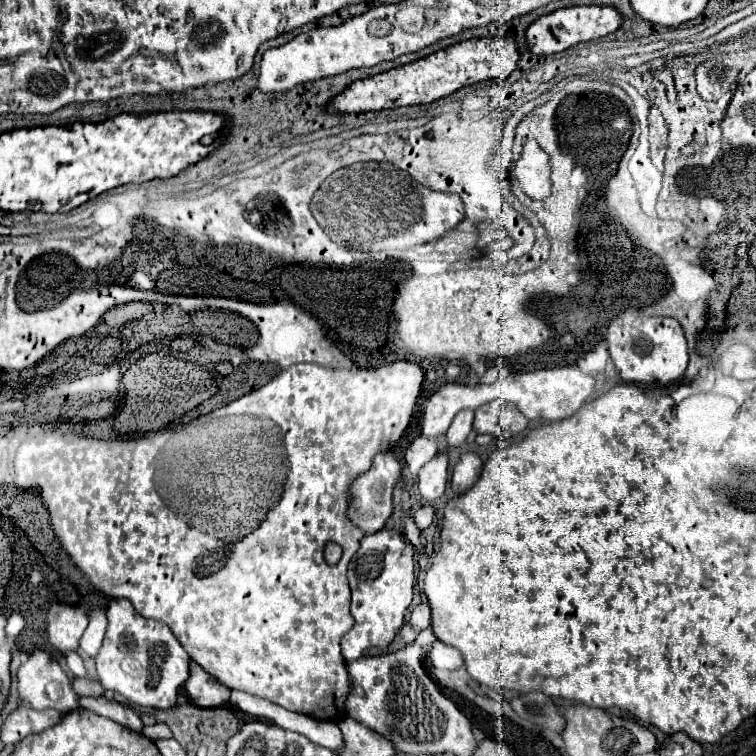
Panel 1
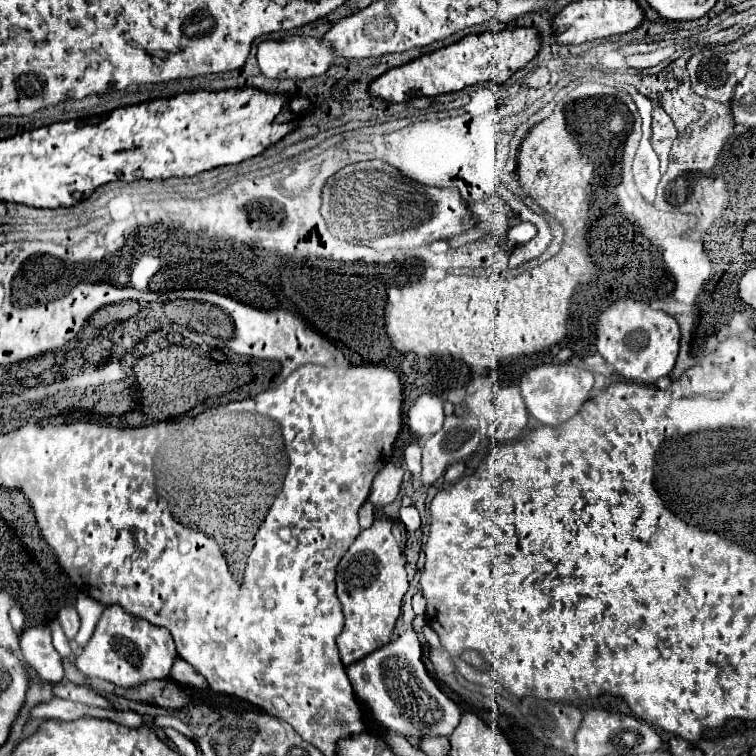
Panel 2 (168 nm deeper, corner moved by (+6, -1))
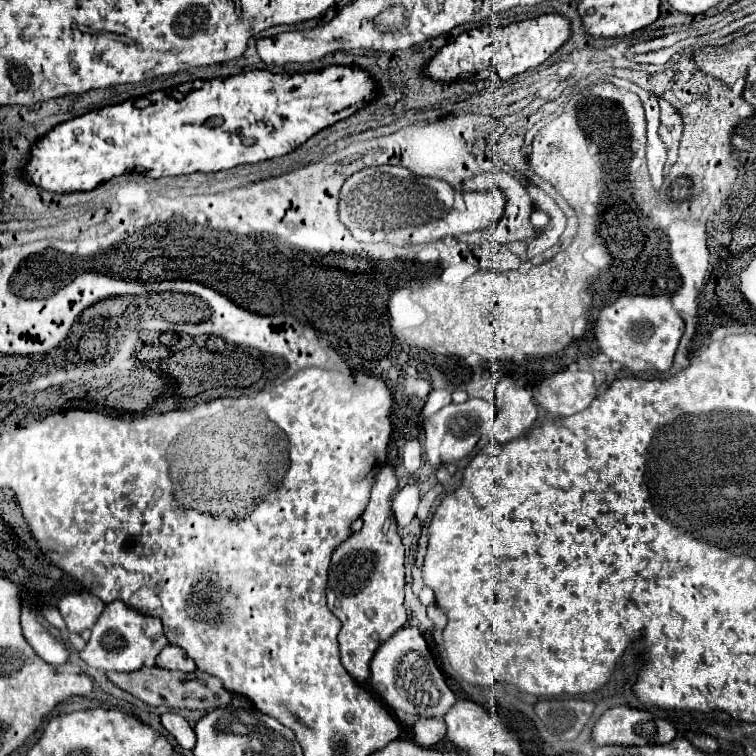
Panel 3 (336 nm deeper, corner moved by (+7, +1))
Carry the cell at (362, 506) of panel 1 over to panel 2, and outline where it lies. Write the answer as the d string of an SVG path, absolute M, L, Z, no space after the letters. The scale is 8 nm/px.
M366 500L358 512L358 520L360 520L360 526L362 528L370 528L372 522L374 522L374 506L370 500Z

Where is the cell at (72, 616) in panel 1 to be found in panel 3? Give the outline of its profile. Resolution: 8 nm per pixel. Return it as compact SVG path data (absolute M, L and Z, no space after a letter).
M91 592L67 594L59 600L59 612L67 624L67 630L77 634L87 628L93 628L93 624L103 612L103 606L105 604Z

